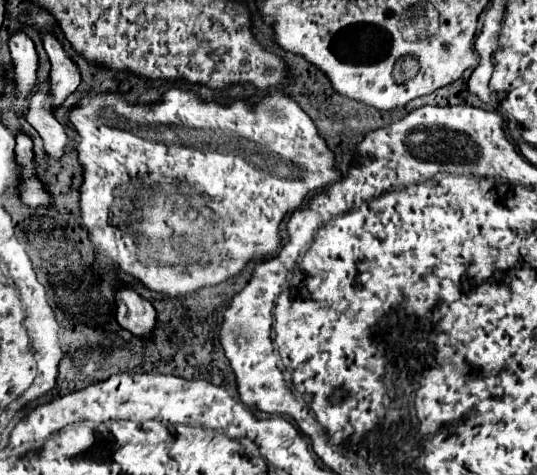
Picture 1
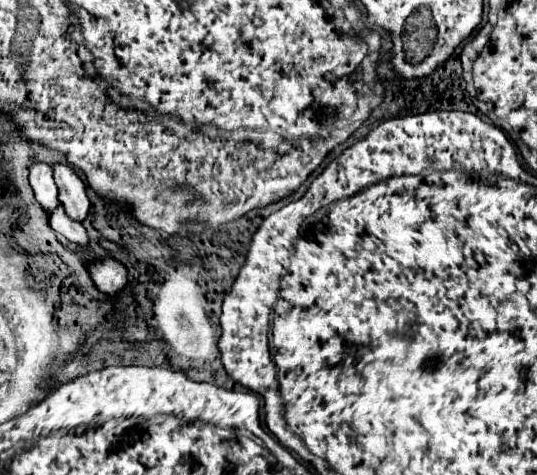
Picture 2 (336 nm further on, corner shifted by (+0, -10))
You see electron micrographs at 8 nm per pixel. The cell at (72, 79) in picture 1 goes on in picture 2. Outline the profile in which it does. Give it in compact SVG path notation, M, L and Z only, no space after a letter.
M56 164L52 166L52 170L54 170L54 180L60 190L60 200L62 200L66 214L74 218L76 222L84 222L90 212L90 204L92 204L86 194L84 182L74 174L70 166Z

